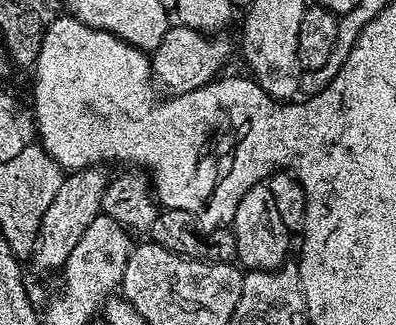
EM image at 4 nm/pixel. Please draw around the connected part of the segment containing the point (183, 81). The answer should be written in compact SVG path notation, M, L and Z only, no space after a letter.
M181 25L169 27L164 33L164 41L160 41L160 45L152 52L152 75L157 86L162 89L167 87L170 95L183 95L192 89L200 89L205 83L211 83L230 55L230 43L224 36L222 33L207 33Z

